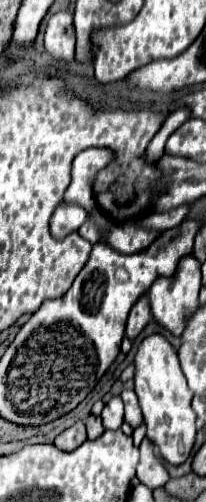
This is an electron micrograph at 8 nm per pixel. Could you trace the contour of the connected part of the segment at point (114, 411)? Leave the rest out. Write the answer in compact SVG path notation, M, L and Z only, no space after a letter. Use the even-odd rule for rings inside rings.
M112 397L110 403L104 407L102 411L102 421L104 421L104 429L116 431L122 427L124 421L124 405L120 397Z

